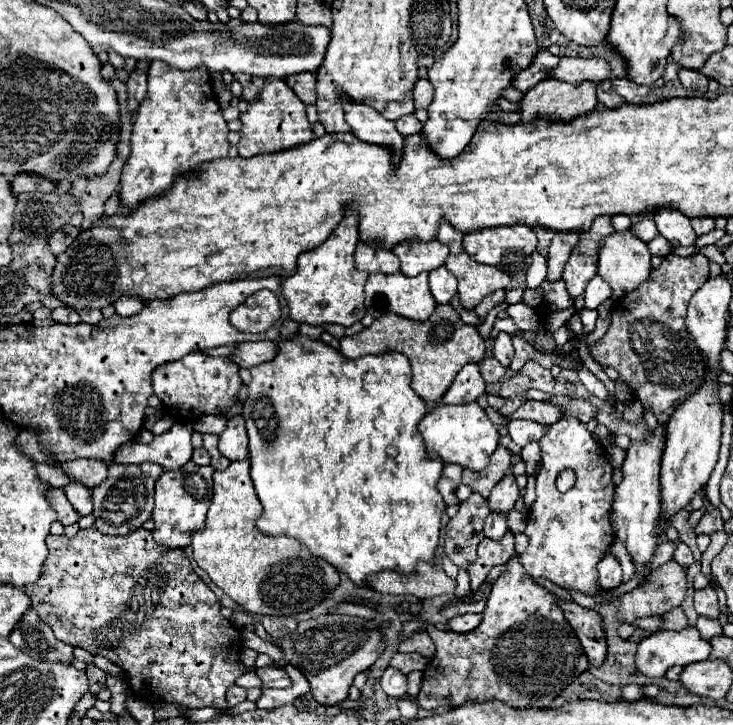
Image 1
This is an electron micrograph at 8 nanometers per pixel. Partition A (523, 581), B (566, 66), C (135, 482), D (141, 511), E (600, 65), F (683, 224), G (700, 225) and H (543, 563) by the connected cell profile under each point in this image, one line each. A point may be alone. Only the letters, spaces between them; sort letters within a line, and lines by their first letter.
A
B E
C D
F
G
H

